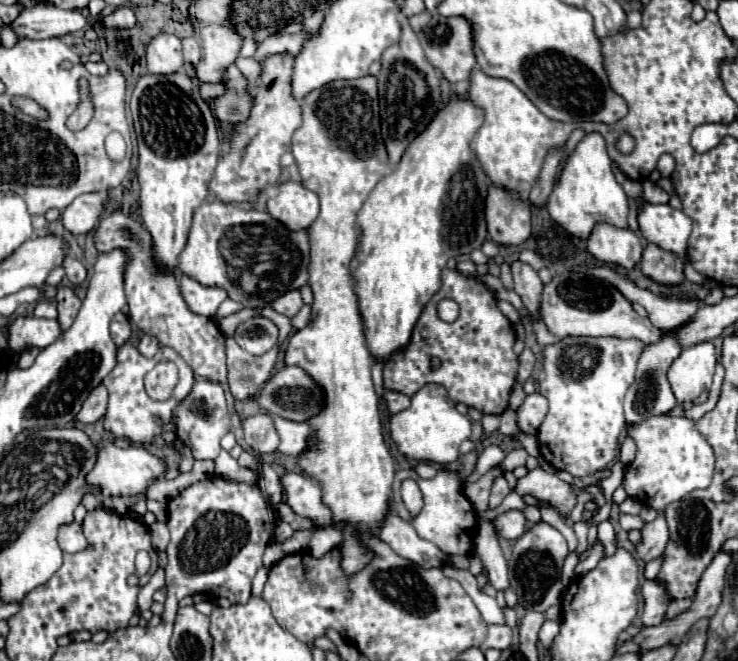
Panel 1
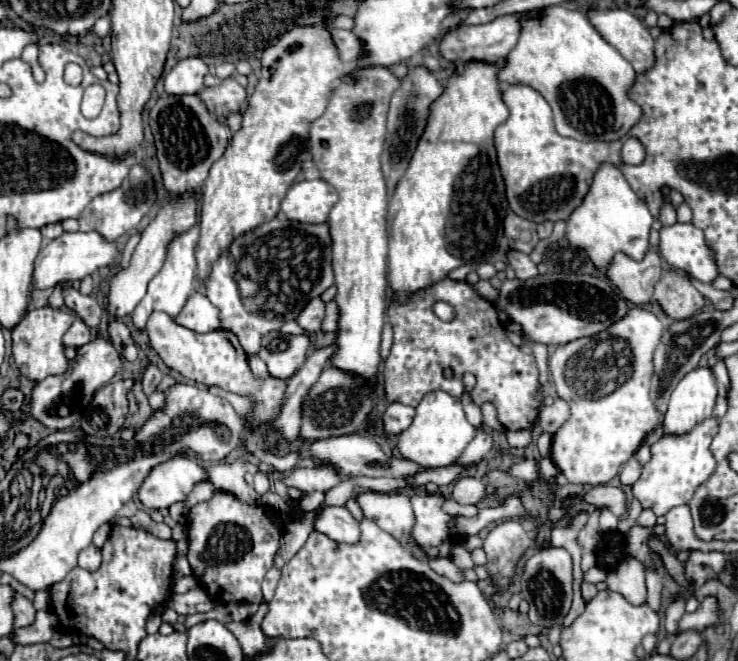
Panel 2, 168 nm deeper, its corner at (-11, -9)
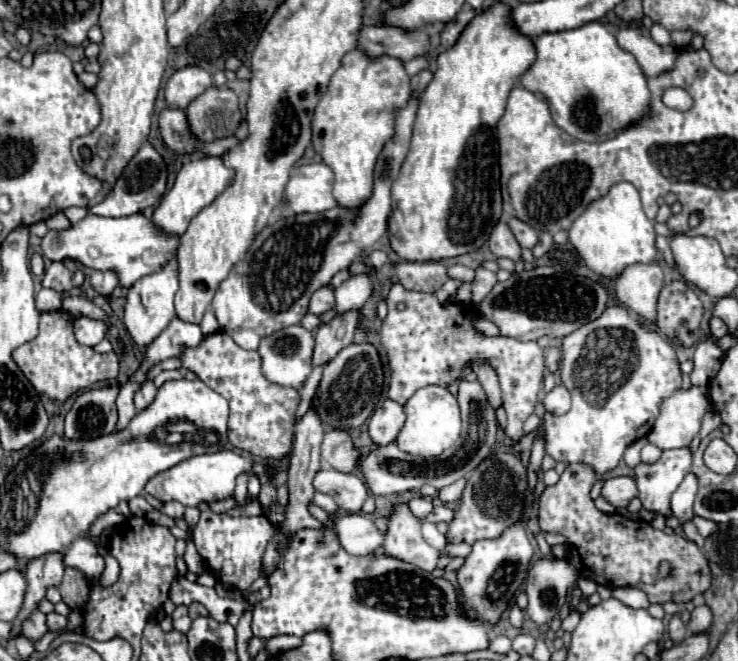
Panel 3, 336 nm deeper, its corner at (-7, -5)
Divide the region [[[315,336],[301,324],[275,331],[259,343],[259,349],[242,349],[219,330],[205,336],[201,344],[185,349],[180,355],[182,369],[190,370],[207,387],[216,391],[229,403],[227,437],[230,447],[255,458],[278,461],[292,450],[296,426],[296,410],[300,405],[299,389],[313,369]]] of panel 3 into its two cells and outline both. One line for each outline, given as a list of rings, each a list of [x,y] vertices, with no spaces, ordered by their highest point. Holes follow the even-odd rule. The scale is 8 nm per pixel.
[[[301,324],[291,325],[275,331],[272,336],[265,337],[257,349],[261,356],[263,375],[272,383],[296,390],[302,389],[306,379],[310,377],[313,369],[313,354],[315,336],[313,332],[302,327]]]
[[[219,330],[205,336],[198,346],[185,349],[180,358],[184,371],[194,372],[207,387],[228,401],[227,437],[232,449],[276,464],[280,464],[278,461],[282,457],[288,459],[297,423],[300,393],[269,381],[263,375],[261,356],[257,350],[242,349],[228,333]]]

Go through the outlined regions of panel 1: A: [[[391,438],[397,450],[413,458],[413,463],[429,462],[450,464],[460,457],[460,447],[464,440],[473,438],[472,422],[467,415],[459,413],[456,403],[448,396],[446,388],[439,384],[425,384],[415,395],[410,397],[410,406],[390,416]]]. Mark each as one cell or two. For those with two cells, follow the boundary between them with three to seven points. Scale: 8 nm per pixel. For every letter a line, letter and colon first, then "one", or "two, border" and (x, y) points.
A: one

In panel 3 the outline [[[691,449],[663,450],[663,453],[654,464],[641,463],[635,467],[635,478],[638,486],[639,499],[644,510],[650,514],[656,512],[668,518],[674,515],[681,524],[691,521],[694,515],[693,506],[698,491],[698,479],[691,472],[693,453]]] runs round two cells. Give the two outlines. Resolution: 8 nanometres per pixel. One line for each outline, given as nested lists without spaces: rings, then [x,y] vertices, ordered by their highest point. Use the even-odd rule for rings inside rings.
[[[691,449],[663,450],[654,464],[641,463],[635,467],[639,499],[644,510],[656,512],[664,518],[670,516],[671,495],[678,489],[685,474],[691,472]]]
[[[688,472],[678,489],[671,495],[670,514],[679,519],[682,525],[686,521],[692,520],[694,515],[693,506],[698,489],[697,475],[693,472]]]

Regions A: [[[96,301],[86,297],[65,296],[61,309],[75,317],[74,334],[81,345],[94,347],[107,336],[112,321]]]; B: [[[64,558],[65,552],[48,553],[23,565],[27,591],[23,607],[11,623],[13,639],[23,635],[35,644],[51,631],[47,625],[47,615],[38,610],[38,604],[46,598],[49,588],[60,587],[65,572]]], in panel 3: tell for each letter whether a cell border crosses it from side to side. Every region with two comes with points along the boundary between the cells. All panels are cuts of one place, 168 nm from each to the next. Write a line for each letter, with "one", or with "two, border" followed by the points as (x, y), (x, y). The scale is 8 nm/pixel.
A: two, border (75, 319), (79, 316), (95, 317), (103, 320), (109, 326)
B: two, border (37, 610), (22, 624), (22, 634)

